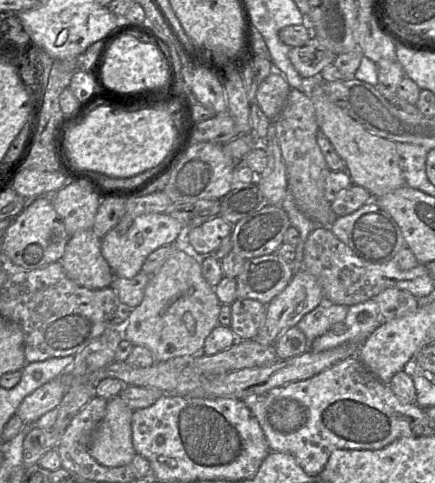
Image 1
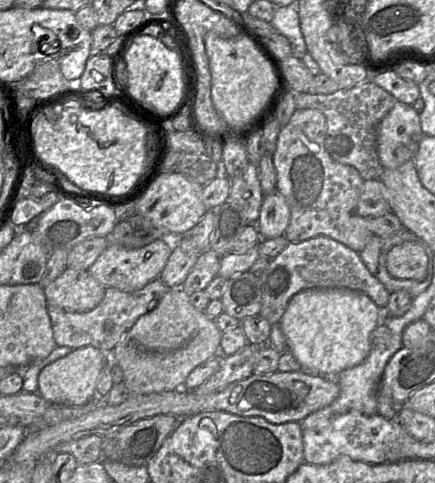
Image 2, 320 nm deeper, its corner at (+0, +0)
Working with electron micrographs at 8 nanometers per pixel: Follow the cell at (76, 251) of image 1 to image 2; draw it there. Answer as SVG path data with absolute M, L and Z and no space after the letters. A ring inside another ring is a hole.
M66 268L49 285L44 287L48 305L67 312L87 312L94 309L106 291L87 270Z

